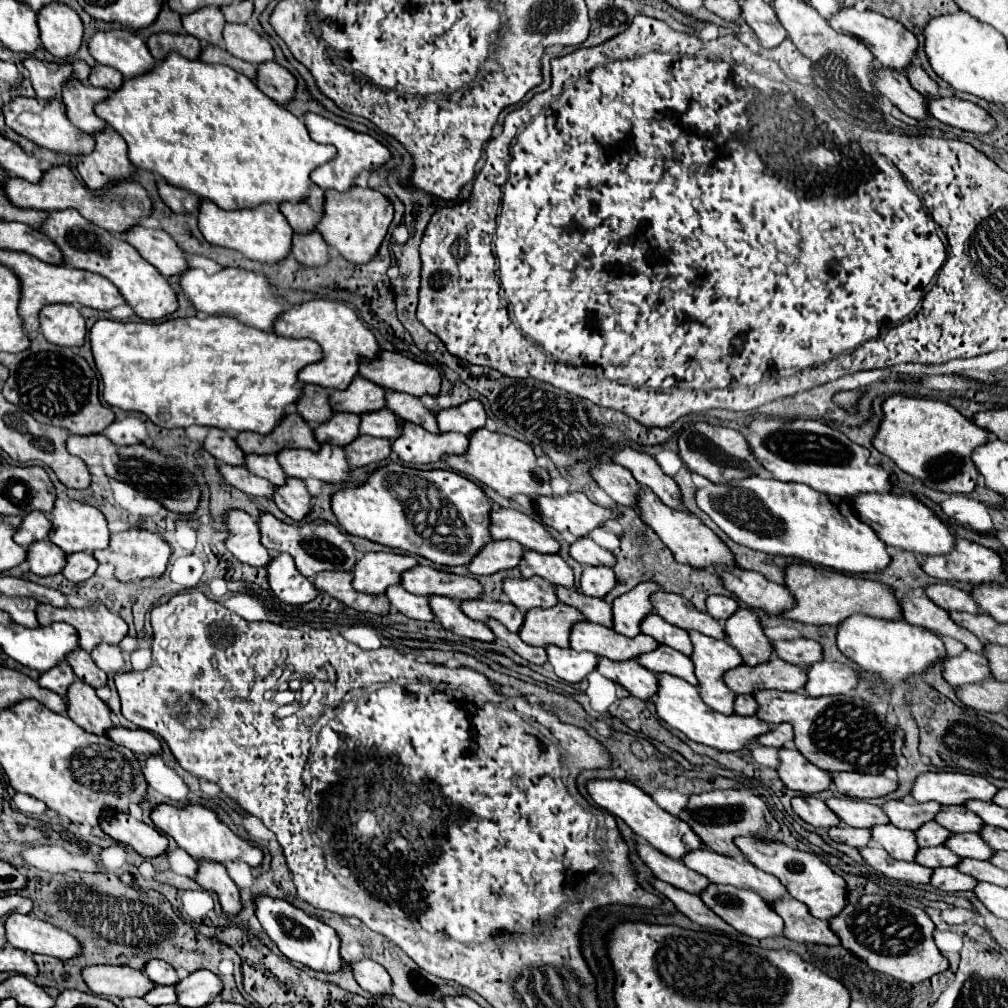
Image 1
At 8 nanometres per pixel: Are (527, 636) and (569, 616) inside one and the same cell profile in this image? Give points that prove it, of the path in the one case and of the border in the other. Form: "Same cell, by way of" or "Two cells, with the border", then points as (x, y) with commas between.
Same cell, by way of (534, 636)

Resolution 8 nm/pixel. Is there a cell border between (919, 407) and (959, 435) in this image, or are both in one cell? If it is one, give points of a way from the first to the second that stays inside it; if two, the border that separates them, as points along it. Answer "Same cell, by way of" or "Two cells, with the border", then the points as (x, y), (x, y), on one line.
Same cell, by way of (947, 416)

